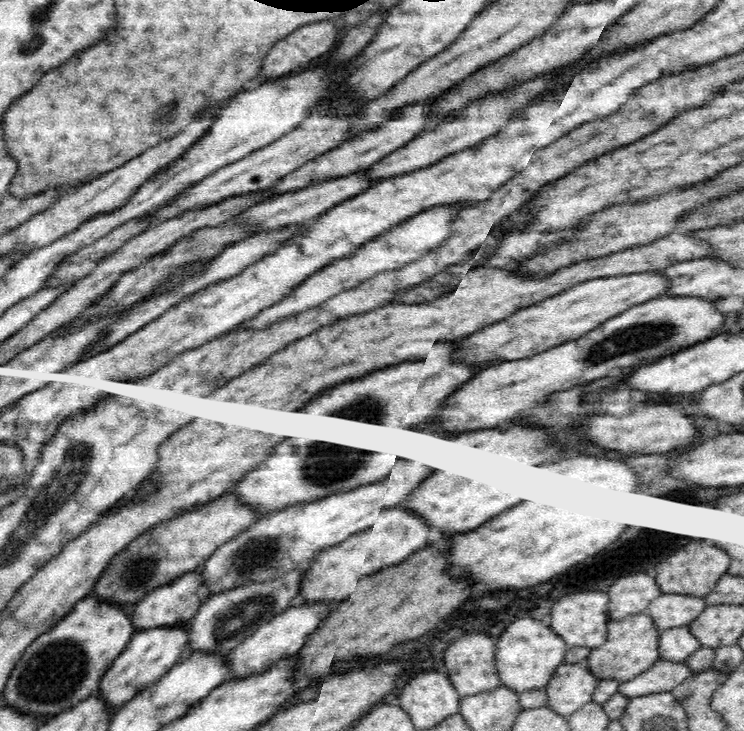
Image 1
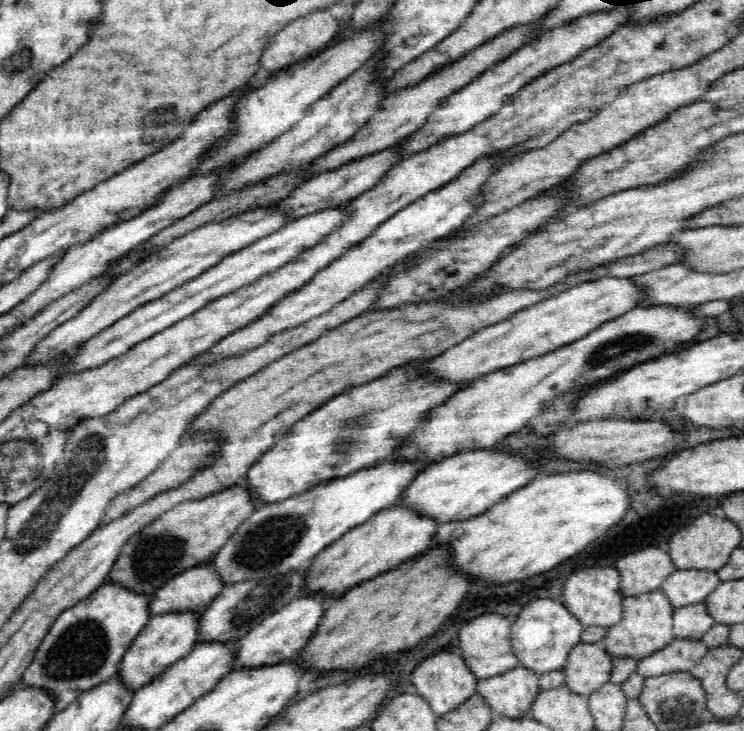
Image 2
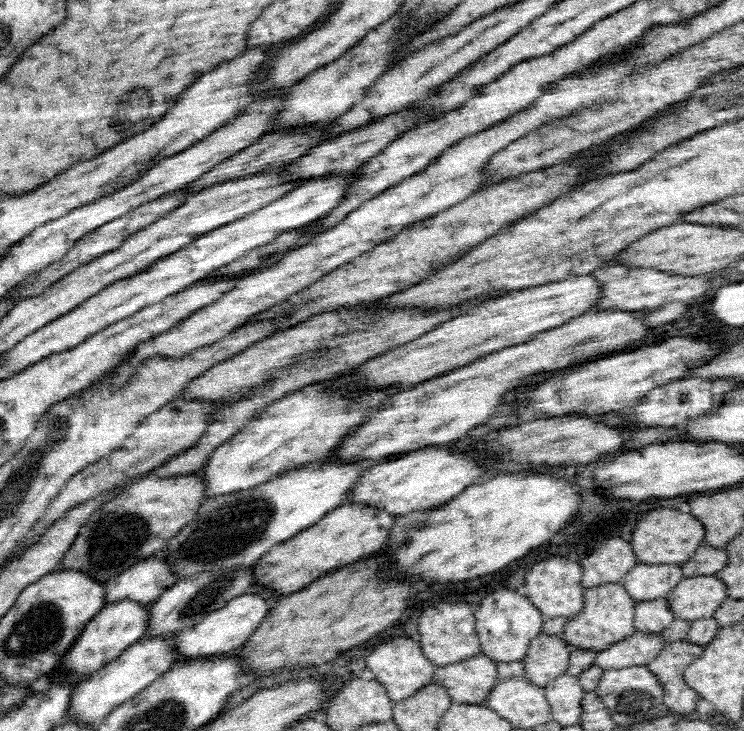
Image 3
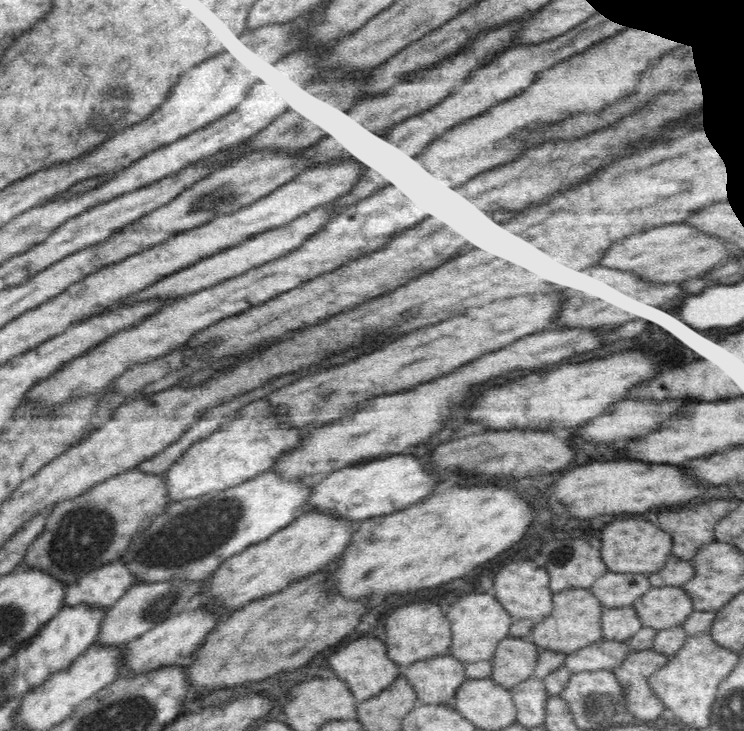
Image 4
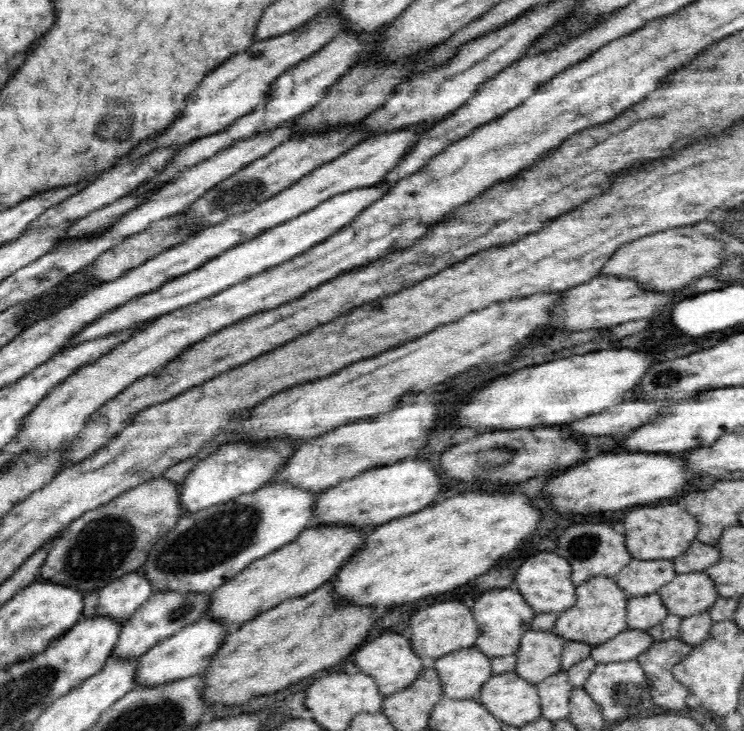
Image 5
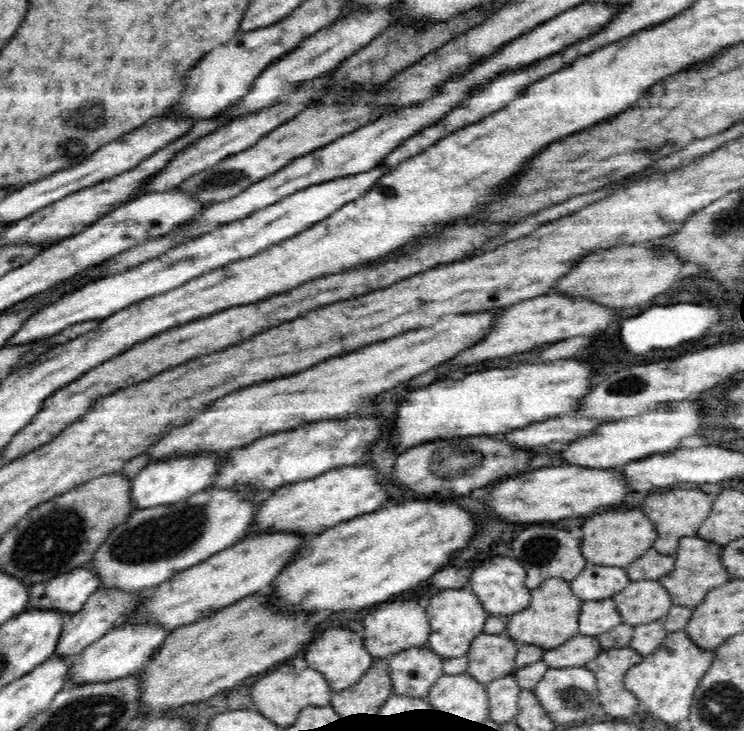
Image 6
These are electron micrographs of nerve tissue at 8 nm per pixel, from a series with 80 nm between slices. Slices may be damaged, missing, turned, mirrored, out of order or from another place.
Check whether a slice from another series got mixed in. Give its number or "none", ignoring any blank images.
none

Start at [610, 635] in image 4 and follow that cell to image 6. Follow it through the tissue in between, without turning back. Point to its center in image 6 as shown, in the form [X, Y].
[597, 617]

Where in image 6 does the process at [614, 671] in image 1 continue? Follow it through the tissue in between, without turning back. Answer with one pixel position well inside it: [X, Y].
[552, 618]

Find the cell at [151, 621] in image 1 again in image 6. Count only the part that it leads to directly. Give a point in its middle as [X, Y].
[66, 594]

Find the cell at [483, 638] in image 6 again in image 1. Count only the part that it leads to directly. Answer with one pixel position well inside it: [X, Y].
[571, 687]

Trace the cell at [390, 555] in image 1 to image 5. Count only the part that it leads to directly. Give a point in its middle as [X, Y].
[300, 568]

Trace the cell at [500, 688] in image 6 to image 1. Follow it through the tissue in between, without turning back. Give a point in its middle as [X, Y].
[589, 723]

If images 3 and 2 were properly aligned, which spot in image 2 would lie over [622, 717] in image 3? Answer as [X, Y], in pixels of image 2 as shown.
[661, 721]

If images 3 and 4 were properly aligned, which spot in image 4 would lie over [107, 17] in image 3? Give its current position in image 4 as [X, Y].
[97, 9]

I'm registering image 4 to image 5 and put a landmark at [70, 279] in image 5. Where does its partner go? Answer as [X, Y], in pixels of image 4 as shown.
[53, 269]

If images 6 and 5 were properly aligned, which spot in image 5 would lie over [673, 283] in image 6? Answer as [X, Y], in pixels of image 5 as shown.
[702, 272]

